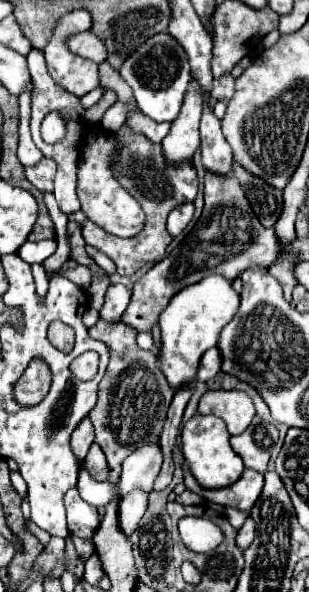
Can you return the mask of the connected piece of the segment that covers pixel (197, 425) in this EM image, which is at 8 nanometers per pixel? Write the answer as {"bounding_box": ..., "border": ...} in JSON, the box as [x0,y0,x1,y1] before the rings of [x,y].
{"bounding_box":[182,414,244,490],"border":[[[196,414],[182,428],[182,452],[184,452],[184,458],[188,462],[188,468],[190,468],[192,476],[196,478],[196,482],[206,490],[226,488],[226,486],[234,484],[244,472],[242,458],[230,448],[228,438],[230,438],[230,434],[226,430],[226,424],[218,416]]]}

